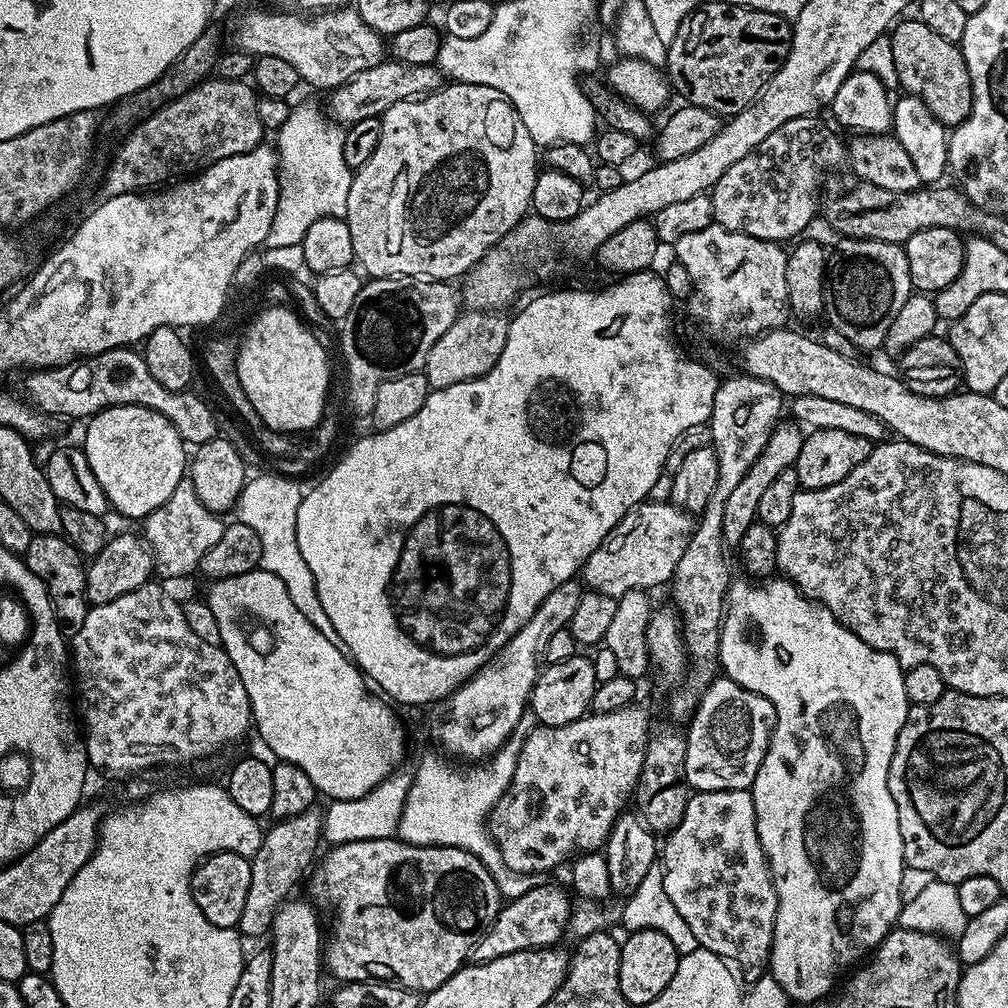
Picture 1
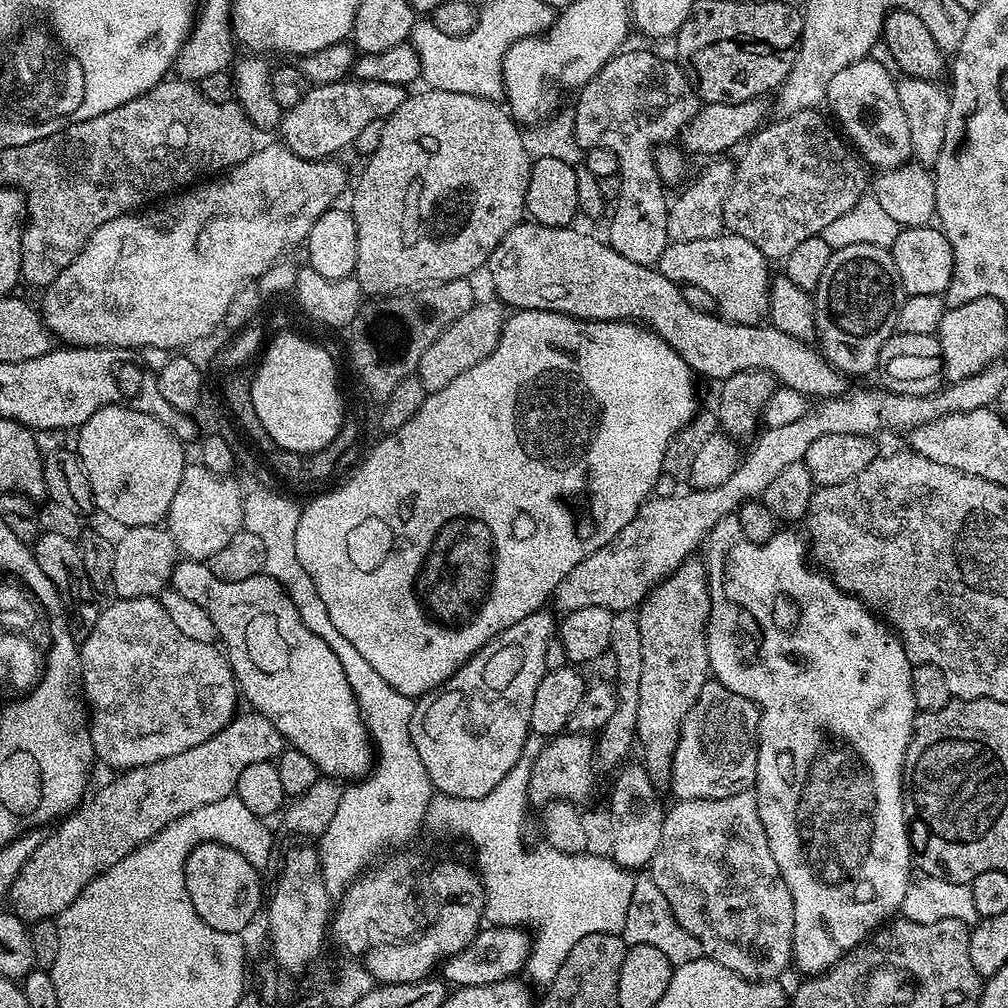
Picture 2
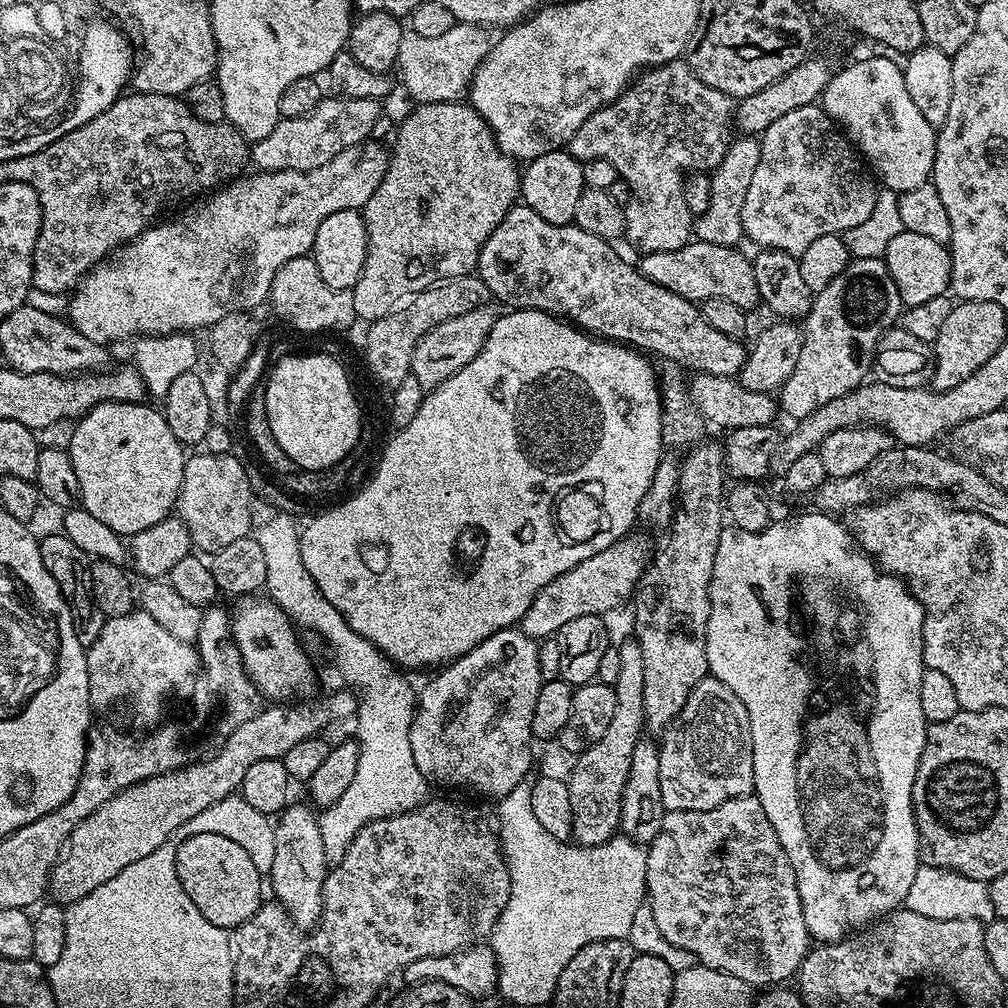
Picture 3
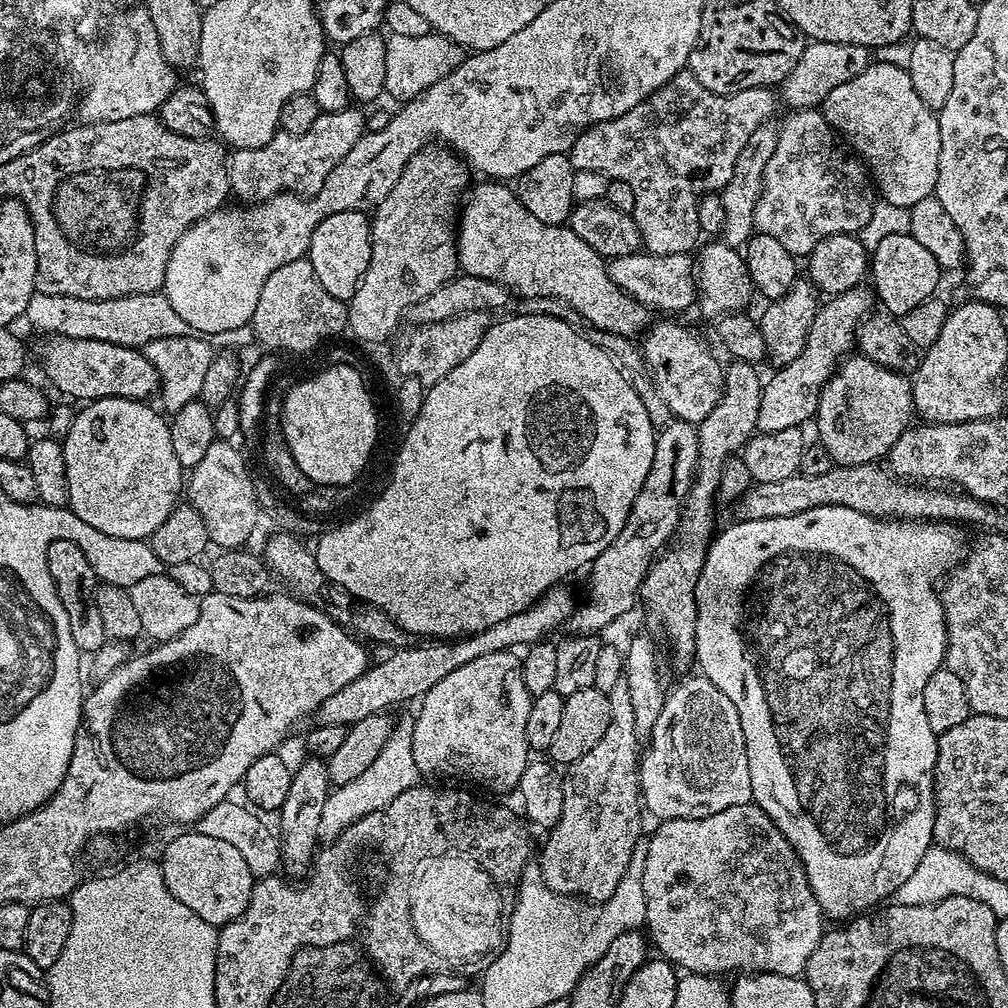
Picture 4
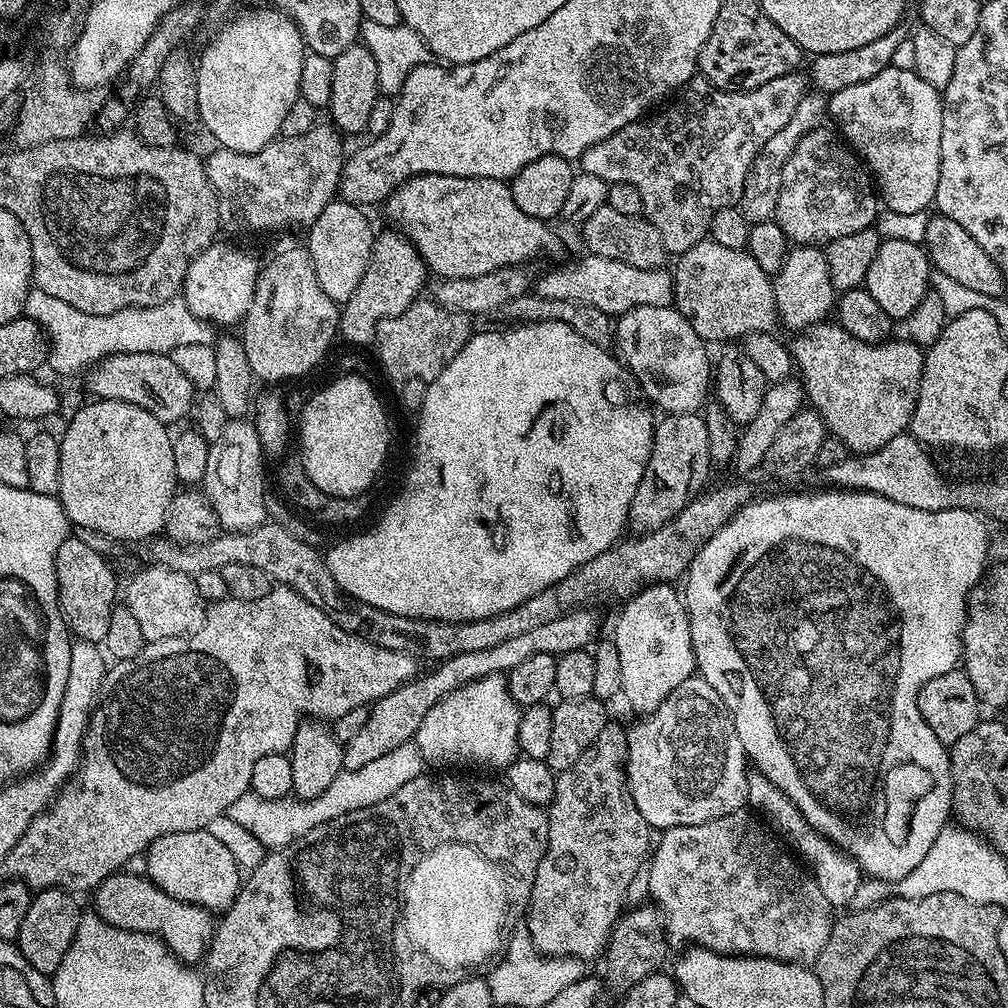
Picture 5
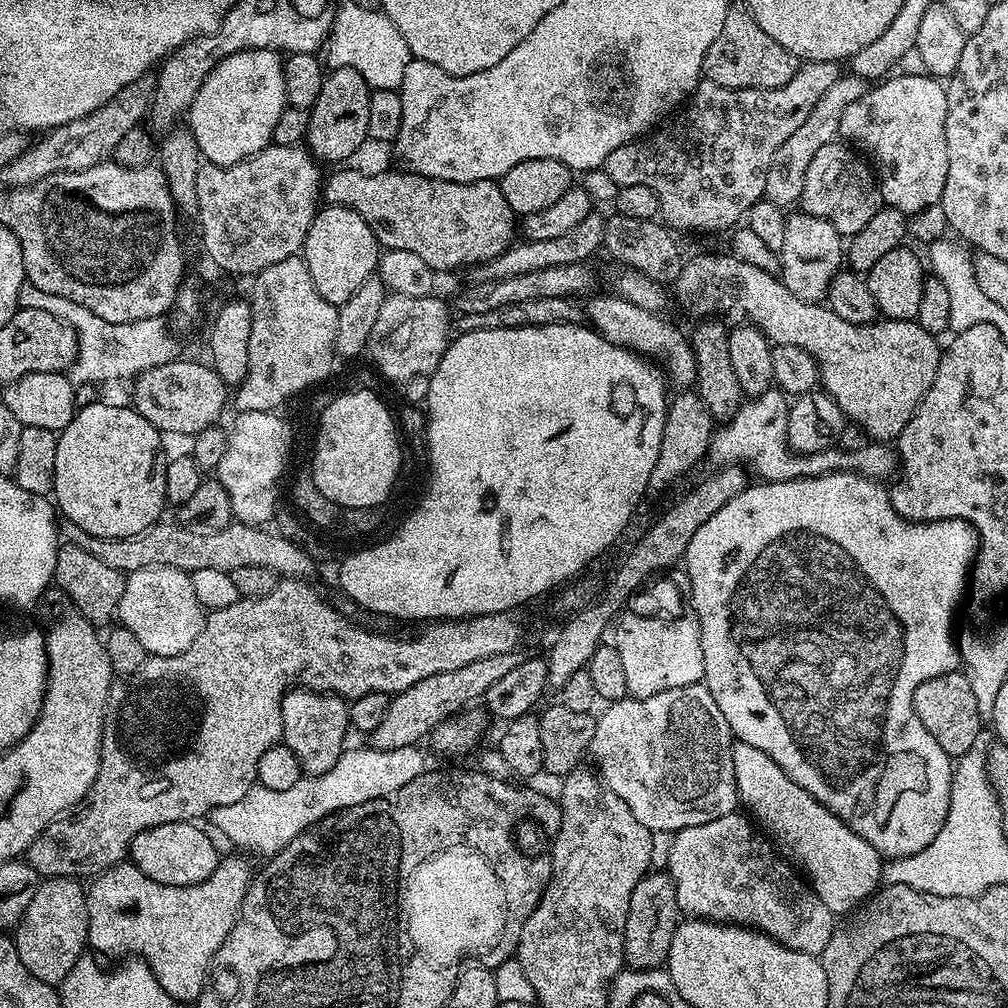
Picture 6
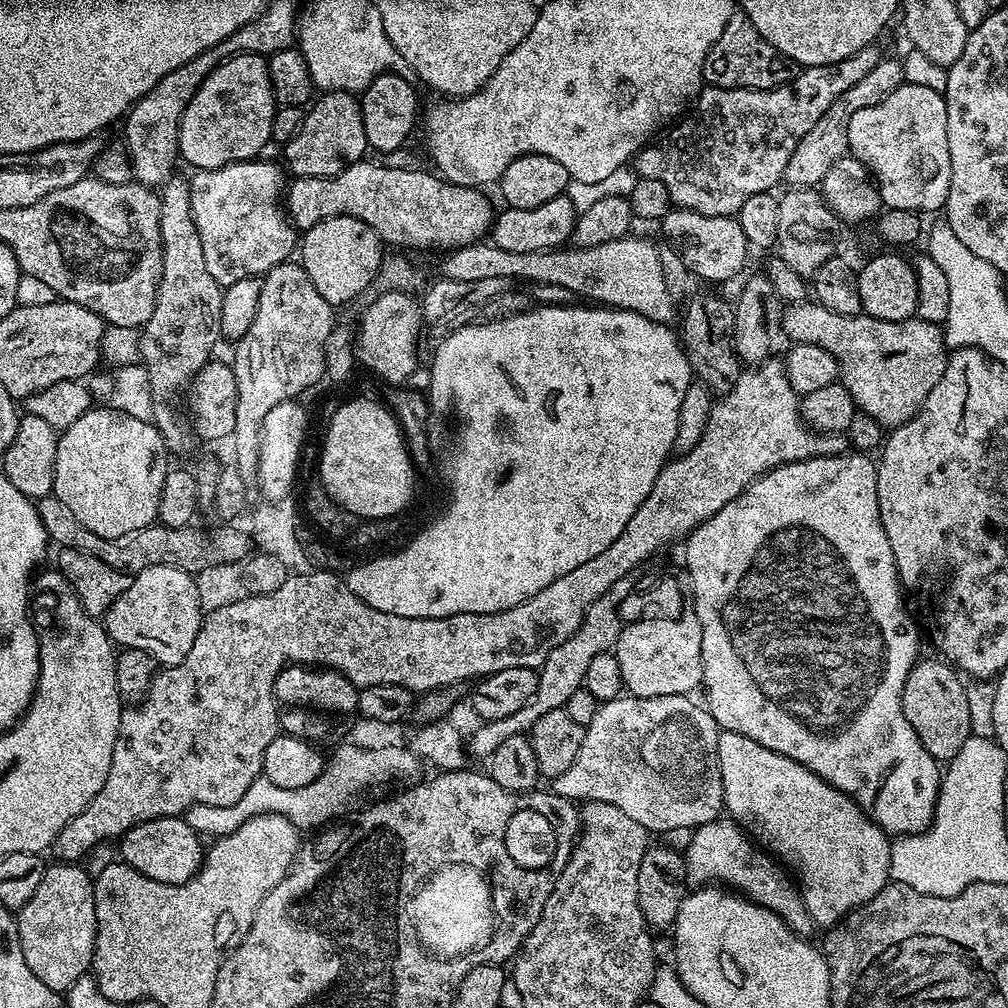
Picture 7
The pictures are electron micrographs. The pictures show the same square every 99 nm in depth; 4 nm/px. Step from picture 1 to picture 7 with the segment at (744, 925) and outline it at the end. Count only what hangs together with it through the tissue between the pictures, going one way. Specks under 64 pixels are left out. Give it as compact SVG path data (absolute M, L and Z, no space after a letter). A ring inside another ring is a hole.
M717 818L695 829L691 836L692 841L689 842L688 849L683 849L682 852L684 858L682 872L689 885L712 886L717 884L739 895L747 896L754 903L766 906L771 912L778 914L778 918L782 918L782 922L786 922L786 926L790 926L790 930L794 930L799 936L811 937L814 925L806 910L806 902L802 898L799 887L794 886L793 877L765 849L753 843L748 833L739 824L728 818Z

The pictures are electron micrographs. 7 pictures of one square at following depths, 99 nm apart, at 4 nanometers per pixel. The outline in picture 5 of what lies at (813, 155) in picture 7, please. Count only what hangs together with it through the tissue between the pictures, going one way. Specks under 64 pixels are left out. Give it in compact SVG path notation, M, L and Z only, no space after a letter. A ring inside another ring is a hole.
M805 94L802 102L794 110L794 118L786 122L772 137L760 148L760 155L752 164L752 173L744 183L744 196L739 202L745 219L749 225L766 223L771 221L776 215L778 206L778 194L782 186L782 170L790 158L790 154L798 146L800 139L808 132L813 132L815 128L821 127L828 110L828 96L824 94Z

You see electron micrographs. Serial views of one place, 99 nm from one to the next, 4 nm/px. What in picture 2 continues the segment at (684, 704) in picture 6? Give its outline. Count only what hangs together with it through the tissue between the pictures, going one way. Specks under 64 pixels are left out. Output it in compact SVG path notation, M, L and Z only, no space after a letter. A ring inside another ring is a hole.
M715 678L708 679L702 686L702 694L698 694L698 702L694 702L682 722L672 763L670 792L673 792L673 797L676 800L713 800L749 791L756 783L756 739L759 729L760 710L754 702L742 698L742 694L734 694L734 690L722 686Z

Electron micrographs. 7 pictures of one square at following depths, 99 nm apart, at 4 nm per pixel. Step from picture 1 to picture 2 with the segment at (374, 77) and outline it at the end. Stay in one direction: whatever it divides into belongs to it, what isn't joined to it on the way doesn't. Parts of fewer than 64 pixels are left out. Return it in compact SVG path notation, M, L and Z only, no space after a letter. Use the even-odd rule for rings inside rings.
M345 78L333 84L317 84L298 102L298 106L283 113L278 129L282 143L291 152L307 160L322 160L335 157L343 148L351 149L366 124L375 120L387 120L406 99L406 88L390 82L370 82Z

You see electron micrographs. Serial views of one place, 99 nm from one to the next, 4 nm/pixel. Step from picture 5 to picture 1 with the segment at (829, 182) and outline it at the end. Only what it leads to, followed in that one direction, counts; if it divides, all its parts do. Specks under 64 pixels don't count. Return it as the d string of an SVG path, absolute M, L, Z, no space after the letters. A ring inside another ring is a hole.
M813 114L803 116L802 118L790 118L790 122L786 122L786 126L778 126L778 130L774 130L774 134L770 134L770 138L763 140L750 154L746 154L746 158L742 158L742 162L734 162L734 166L730 166L730 170L726 170L726 174L722 174L722 178L718 178L718 182L710 190L712 197L712 219L717 224L721 224L726 230L734 230L741 232L747 236L753 236L759 240L774 240L777 242L792 242L801 235L805 230L806 224L818 214L816 203L820 200L820 183L824 180L824 175L831 168L836 168L840 163L845 163L846 160L846 144L845 141L840 141L826 125L820 121L819 115Z

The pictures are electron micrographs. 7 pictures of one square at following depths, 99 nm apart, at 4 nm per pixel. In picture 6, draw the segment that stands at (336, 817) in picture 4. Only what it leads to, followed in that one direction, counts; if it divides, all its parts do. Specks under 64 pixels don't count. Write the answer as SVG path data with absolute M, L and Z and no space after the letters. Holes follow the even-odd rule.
M371 746L360 748L347 757L349 768L337 766L326 774L305 775L290 790L266 790L266 786L253 784L238 802L230 806L218 806L210 813L210 823L226 834L229 845L237 844L245 853L256 850L266 858L282 851L294 838L311 830L319 820L350 806L362 806L362 802L374 802L374 798L386 798L394 790L402 790L406 782L414 782L426 770L424 756L419 747L402 746L402 750L378 750Z

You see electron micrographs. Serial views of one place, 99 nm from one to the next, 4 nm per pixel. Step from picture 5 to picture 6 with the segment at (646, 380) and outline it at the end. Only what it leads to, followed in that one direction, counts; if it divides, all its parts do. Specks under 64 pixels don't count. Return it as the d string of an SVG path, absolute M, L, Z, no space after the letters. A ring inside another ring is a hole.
M600 294L589 295L582 304L582 311L589 325L603 334L608 341L615 345L629 348L637 355L647 359L661 362L665 373L680 384L678 386L691 385L696 378L696 363L694 362L693 350L689 337L672 322L664 319L663 315L644 310L640 306L632 304L619 295Z

